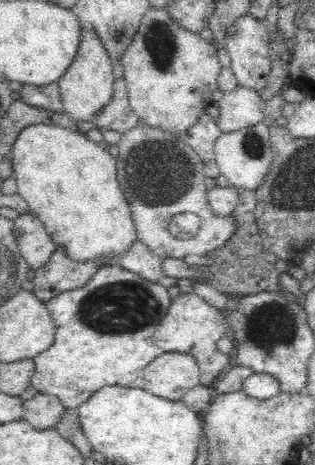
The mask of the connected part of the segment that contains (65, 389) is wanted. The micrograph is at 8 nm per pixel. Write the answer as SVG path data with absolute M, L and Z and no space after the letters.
M120 264L100 267L82 288L61 292L45 302L54 321L55 337L45 351L33 358L35 371L31 385L39 393L55 396L67 409L77 409L92 393L106 386L144 389L144 368L163 353L153 341L153 334L170 303L168 289L160 283L152 283Z

